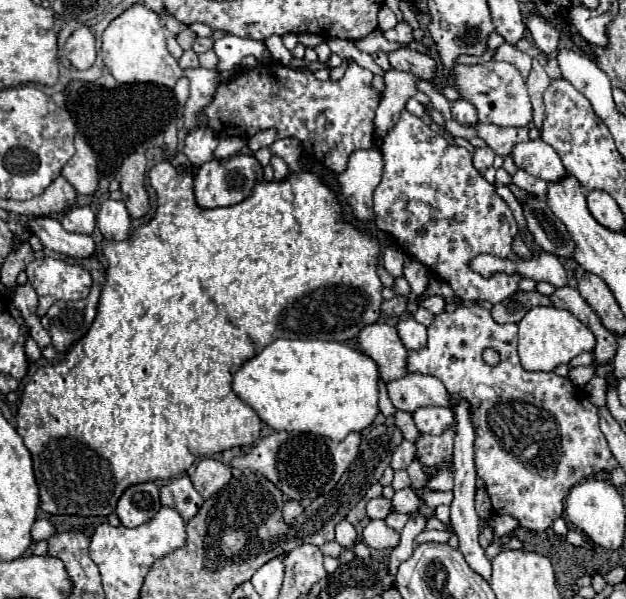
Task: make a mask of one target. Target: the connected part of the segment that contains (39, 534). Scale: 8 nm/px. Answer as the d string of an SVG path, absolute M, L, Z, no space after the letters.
M39 519L39 521L35 521L35 525L33 525L33 529L31 529L31 539L33 539L33 543L37 543L37 541L47 539L47 537L53 535L53 533L55 533L53 523L47 521L47 519Z

